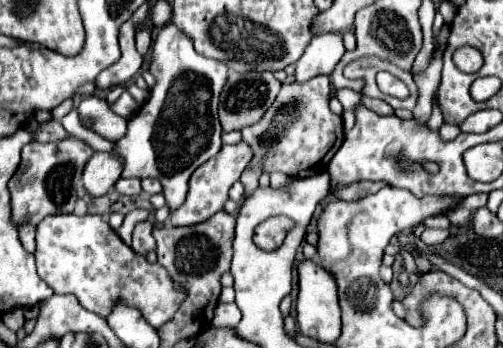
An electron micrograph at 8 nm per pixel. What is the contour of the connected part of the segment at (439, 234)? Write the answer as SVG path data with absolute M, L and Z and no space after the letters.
M425 229L421 235L421 241L425 245L437 245L437 243L443 243L449 235L451 235L449 229L445 229L445 231L443 229Z

